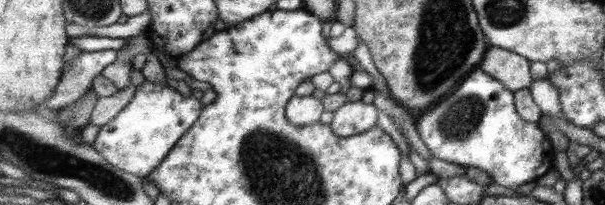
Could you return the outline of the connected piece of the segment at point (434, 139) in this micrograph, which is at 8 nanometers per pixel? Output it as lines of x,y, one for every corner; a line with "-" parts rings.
478,68
466,77
458,91
416,117
416,129
433,157
464,168
478,167
496,184
516,189
552,169
552,145
538,125
530,125
522,118
514,107
514,94

